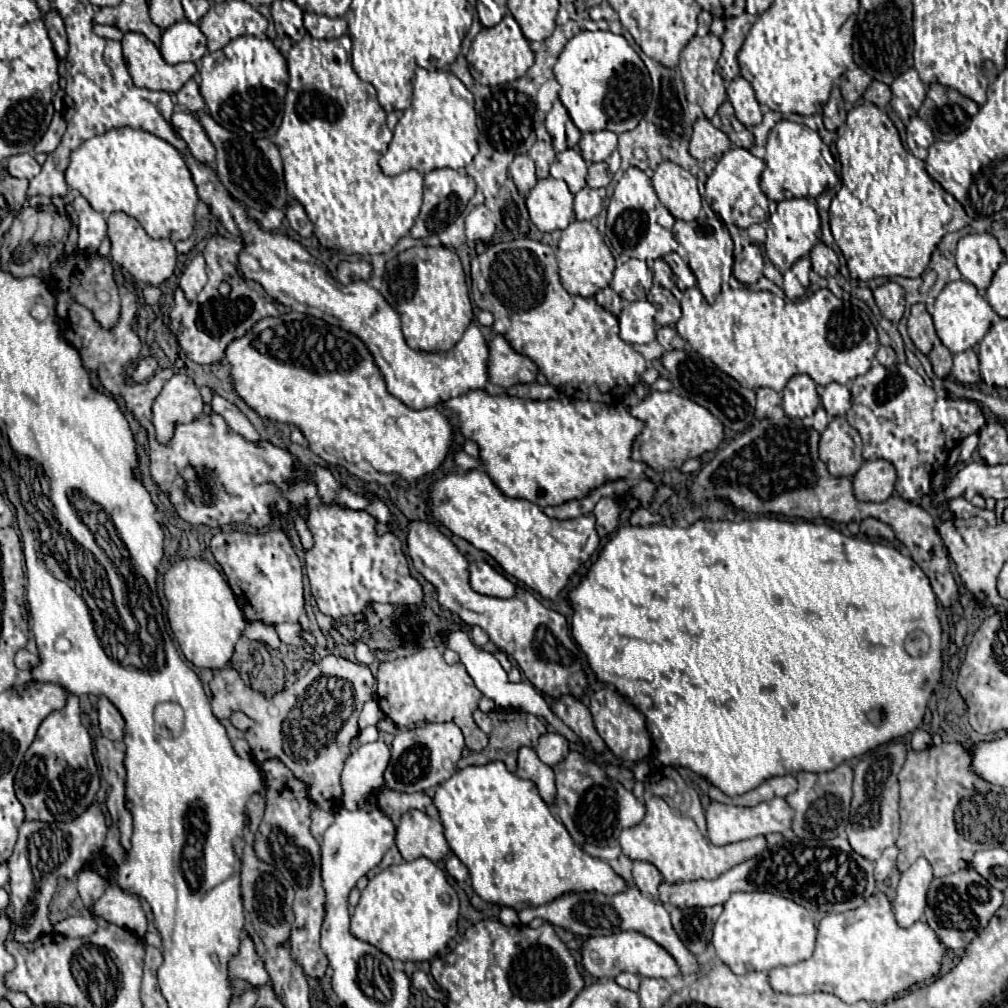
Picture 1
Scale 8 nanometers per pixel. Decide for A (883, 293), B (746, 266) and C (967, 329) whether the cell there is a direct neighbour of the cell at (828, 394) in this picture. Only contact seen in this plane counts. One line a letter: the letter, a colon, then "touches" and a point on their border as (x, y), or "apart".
A: apart
B: apart
C: apart

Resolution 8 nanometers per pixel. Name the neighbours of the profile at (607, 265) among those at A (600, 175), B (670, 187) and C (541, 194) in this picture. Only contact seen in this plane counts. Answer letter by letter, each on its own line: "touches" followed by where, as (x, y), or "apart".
A: apart
B: apart
C: touches (567, 225)

